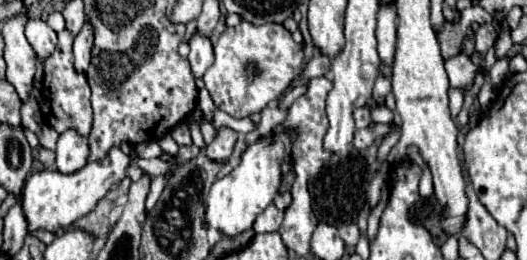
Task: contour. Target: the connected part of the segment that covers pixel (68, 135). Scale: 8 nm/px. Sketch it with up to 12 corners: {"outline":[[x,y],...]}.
{"outline":[[67,129],[57,141],[57,169],[79,171],[89,161],[87,139]]}

